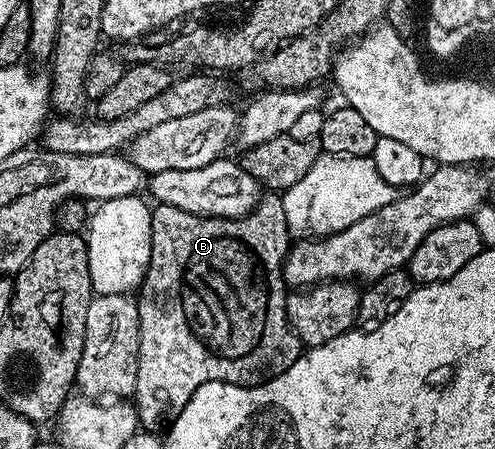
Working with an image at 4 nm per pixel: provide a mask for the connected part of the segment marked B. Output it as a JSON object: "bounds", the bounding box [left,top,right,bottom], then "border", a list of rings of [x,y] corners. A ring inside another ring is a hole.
{"bounds":[133,192,301,431],"border":[[[267,192],[243,218],[203,217],[193,212],[181,211],[177,207],[156,205],[152,216],[152,254],[149,256],[147,272],[143,283],[137,290],[139,304],[139,367],[137,384],[133,395],[133,405],[139,414],[142,429],[158,431],[159,426],[166,427],[175,421],[175,417],[189,404],[193,392],[206,382],[228,382],[238,386],[260,386],[268,378],[275,378],[285,372],[299,359],[301,343],[287,322],[287,296],[289,287],[283,281],[283,261],[293,242],[293,235],[285,220],[285,204],[275,192]]]}

